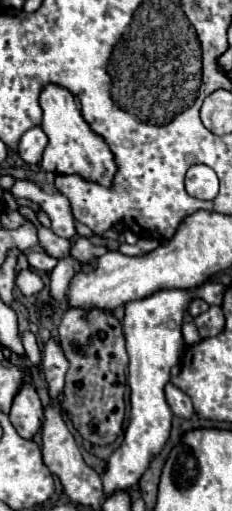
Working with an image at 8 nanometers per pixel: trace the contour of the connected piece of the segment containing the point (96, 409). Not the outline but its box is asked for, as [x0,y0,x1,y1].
[59,308,129,446]

